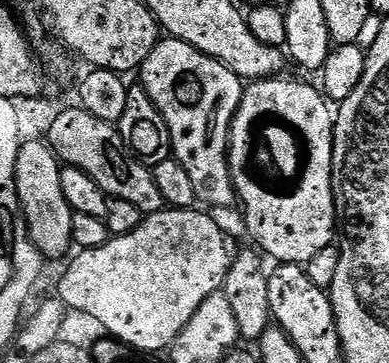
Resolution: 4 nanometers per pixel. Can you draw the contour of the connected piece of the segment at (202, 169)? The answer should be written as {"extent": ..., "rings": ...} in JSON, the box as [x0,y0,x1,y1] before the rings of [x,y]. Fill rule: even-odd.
{"extent":[138,37,245,207],"rings":[[[171,37],[161,38],[154,53],[150,53],[150,57],[146,57],[141,65],[138,78],[144,82],[141,83],[142,90],[148,94],[150,101],[154,101],[162,117],[166,117],[166,125],[170,125],[172,154],[186,169],[186,173],[190,173],[197,196],[216,207],[237,206],[238,196],[232,184],[232,168],[228,166],[228,139],[232,136],[232,123],[244,99],[245,84],[226,65],[194,49],[194,45]]]}

